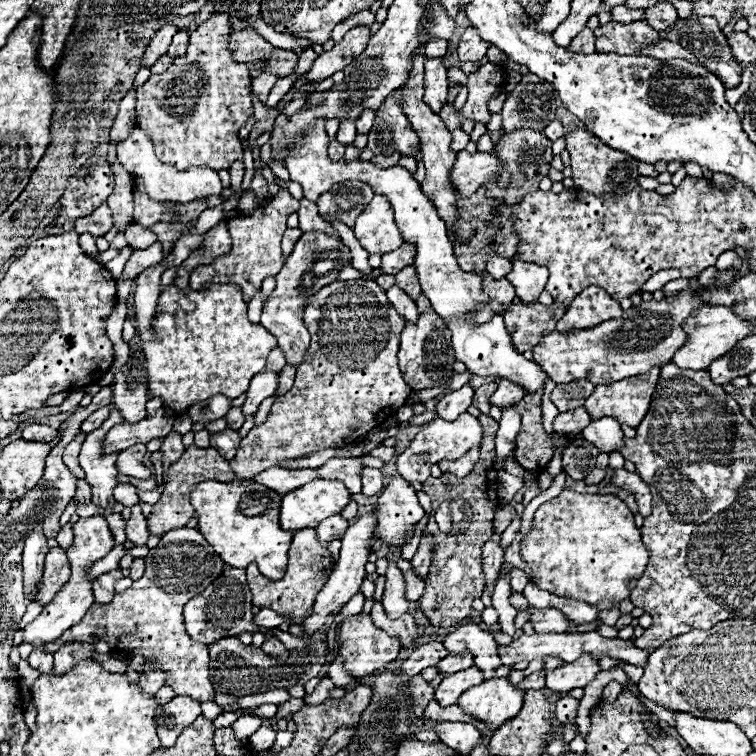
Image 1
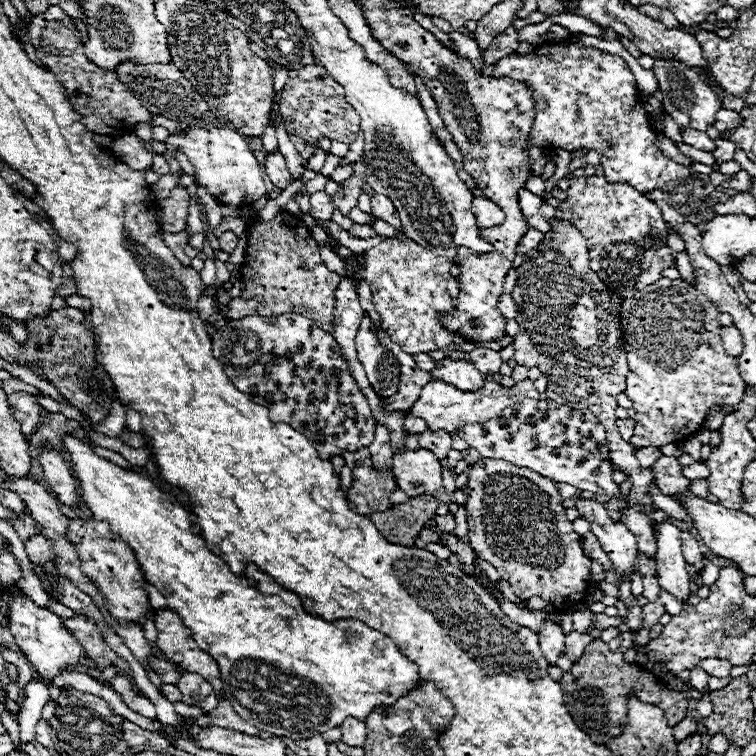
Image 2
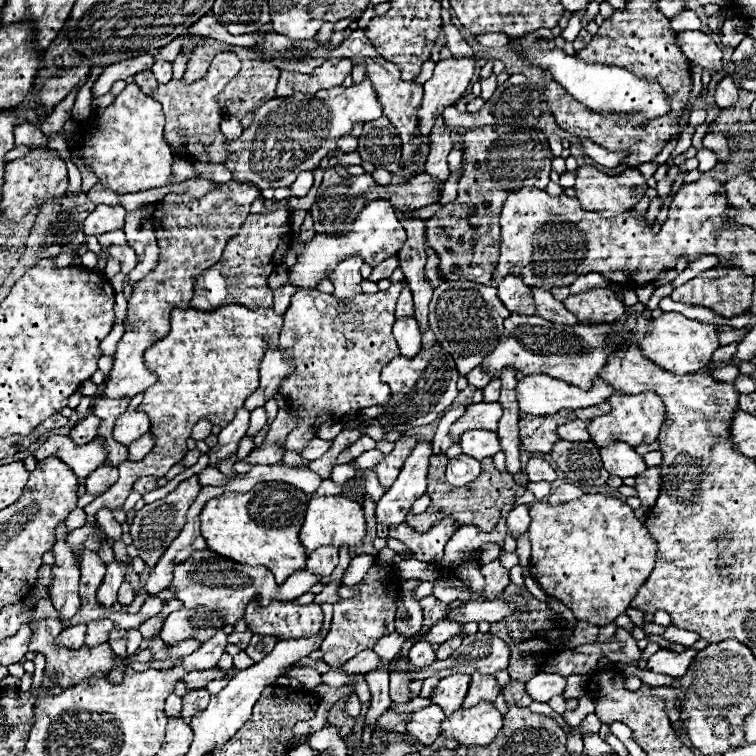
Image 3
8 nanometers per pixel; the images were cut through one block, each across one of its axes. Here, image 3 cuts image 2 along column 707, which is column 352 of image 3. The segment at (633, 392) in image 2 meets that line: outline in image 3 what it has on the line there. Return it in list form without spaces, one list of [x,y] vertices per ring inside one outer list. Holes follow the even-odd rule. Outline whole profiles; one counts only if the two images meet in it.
[[[404,284],[390,290],[360,294],[348,304],[318,290],[298,290],[286,310],[280,346],[296,360],[296,372],[288,376],[280,392],[288,396],[298,424],[282,442],[284,450],[302,454],[306,444],[318,436],[318,428],[332,420],[342,422],[360,408],[384,404],[392,398],[388,384],[380,382],[380,370],[400,354],[392,336],[394,306]]]

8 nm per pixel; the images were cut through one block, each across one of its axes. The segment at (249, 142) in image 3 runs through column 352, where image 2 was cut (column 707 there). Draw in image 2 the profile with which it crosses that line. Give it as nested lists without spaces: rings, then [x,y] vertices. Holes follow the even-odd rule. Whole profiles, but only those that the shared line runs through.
[[[656,58],[652,70],[658,78],[660,92],[664,94],[662,104],[678,126],[704,132],[710,124],[714,124],[714,116],[722,108],[722,104],[720,104],[718,96],[712,92],[712,88],[700,80],[700,76],[694,68],[690,68],[682,62],[674,62],[670,58]]]

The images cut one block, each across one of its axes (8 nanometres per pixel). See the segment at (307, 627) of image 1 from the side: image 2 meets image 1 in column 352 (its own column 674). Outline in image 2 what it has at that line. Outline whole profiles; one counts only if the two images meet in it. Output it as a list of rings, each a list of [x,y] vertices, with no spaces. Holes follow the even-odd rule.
[[[668,518],[666,522],[658,524],[656,530],[658,582],[664,590],[674,594],[684,604],[690,594],[690,582],[686,572],[686,560],[680,548],[680,528]]]

